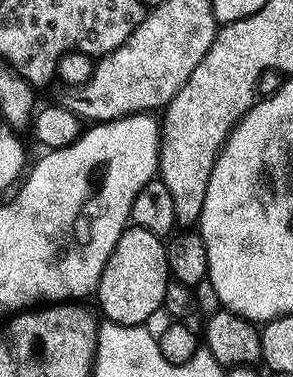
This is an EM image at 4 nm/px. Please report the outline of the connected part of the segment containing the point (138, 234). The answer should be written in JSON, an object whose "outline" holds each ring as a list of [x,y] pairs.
{"outline":[[[130,224],[115,243],[107,267],[97,284],[95,300],[101,304],[100,316],[116,325],[145,325],[148,317],[163,306],[163,295],[167,295],[170,283],[169,264],[167,263],[166,242],[143,231],[143,227]]]}

